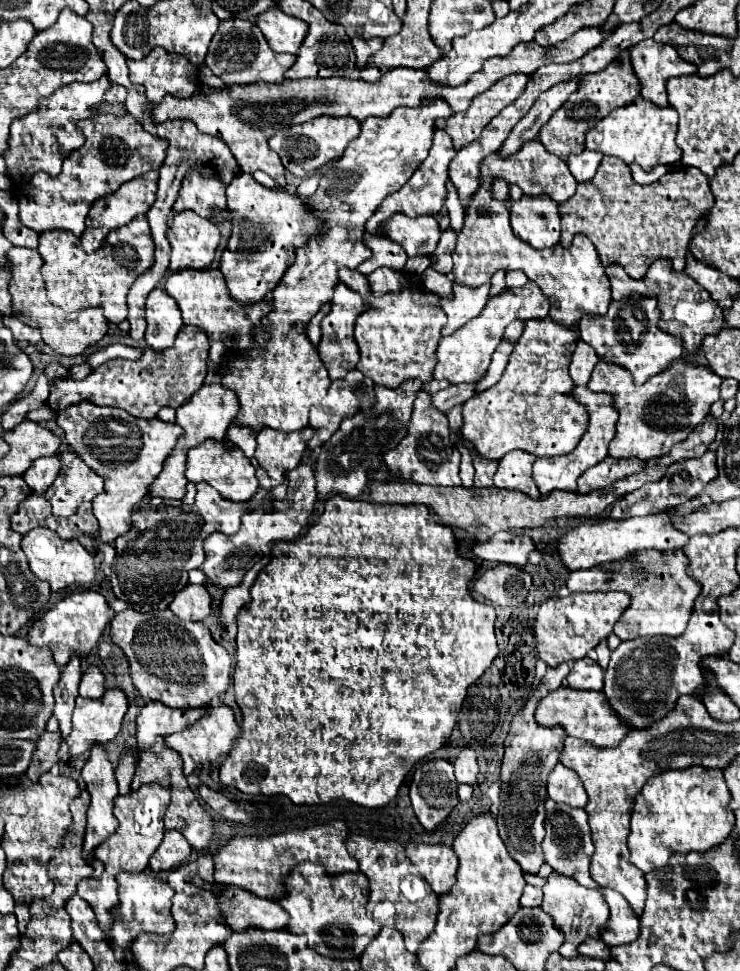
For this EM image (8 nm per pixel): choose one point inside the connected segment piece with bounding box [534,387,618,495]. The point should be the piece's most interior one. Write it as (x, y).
(561, 473)

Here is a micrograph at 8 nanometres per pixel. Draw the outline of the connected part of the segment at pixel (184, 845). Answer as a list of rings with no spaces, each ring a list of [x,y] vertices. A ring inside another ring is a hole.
[[[166,831],[160,847],[150,857],[148,867],[152,871],[170,871],[190,857],[190,845],[178,831]]]

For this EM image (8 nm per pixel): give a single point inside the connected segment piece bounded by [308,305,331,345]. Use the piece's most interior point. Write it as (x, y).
(314, 328)

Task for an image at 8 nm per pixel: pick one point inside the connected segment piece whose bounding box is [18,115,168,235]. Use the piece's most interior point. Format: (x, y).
(117, 149)

